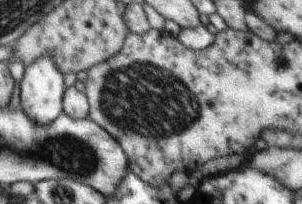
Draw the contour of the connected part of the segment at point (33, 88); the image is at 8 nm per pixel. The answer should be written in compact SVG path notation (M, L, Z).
M42 54L40 58L25 68L23 78L19 82L19 109L25 111L36 124L50 125L63 112L63 94L66 92L63 75L48 54Z

